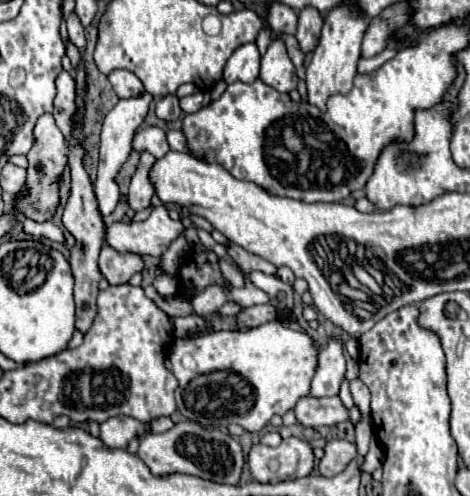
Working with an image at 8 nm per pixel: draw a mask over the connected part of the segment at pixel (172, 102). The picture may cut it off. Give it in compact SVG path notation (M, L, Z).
M167 95L167 97L159 99L157 107L155 107L155 113L163 121L175 121L175 119L179 119L179 115L181 115L179 99L175 95Z

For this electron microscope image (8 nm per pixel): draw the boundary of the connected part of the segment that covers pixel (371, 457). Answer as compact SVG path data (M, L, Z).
M373 439L373 441L371 441L371 447L369 447L367 457L363 459L363 463L359 463L359 469L361 469L361 471L365 471L365 473L373 473L373 471L381 465L381 457L383 457L383 451L381 451L381 447L379 447L377 439Z

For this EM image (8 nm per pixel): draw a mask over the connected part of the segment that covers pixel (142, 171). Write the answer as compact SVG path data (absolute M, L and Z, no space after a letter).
M141 153L139 165L135 169L135 175L131 177L131 185L129 185L129 207L135 211L145 209L151 203L151 197L155 195L155 187L151 183L151 167L155 165L155 157L151 153Z

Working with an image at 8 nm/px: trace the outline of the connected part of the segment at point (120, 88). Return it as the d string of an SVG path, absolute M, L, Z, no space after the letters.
M127 69L111 71L109 73L109 81L111 81L115 93L119 95L119 99L131 99L135 95L143 95L145 93L141 79L135 73L127 71Z

